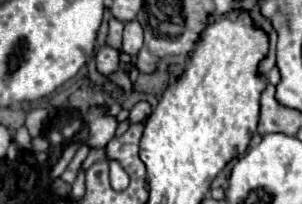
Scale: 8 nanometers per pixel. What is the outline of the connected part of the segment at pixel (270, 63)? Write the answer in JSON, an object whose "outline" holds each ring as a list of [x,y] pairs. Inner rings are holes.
{"outline":[[[274,30],[270,33],[269,51],[267,56],[261,61],[258,72],[266,74],[276,65],[276,44],[277,34]]]}

